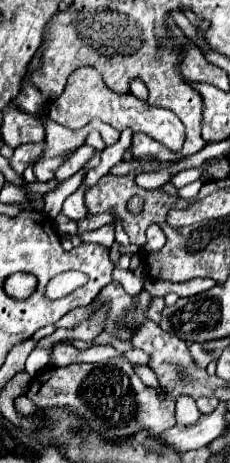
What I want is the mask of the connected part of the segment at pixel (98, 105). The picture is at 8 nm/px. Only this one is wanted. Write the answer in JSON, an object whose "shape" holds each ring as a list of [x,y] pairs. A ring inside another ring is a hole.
{"shape":[[[82,66],[70,74],[64,92],[50,104],[48,114],[54,122],[68,126],[68,128],[82,128],[92,118],[98,118],[98,120],[110,124],[112,128],[116,128],[118,132],[122,132],[126,128],[130,128],[132,132],[144,132],[144,134],[152,136],[156,142],[164,144],[172,152],[180,152],[182,144],[184,144],[184,124],[180,122],[180,118],[174,112],[170,112],[166,108],[150,106],[148,102],[136,98],[132,92],[118,94],[114,90],[108,90],[100,72],[96,72],[90,66]]]}

